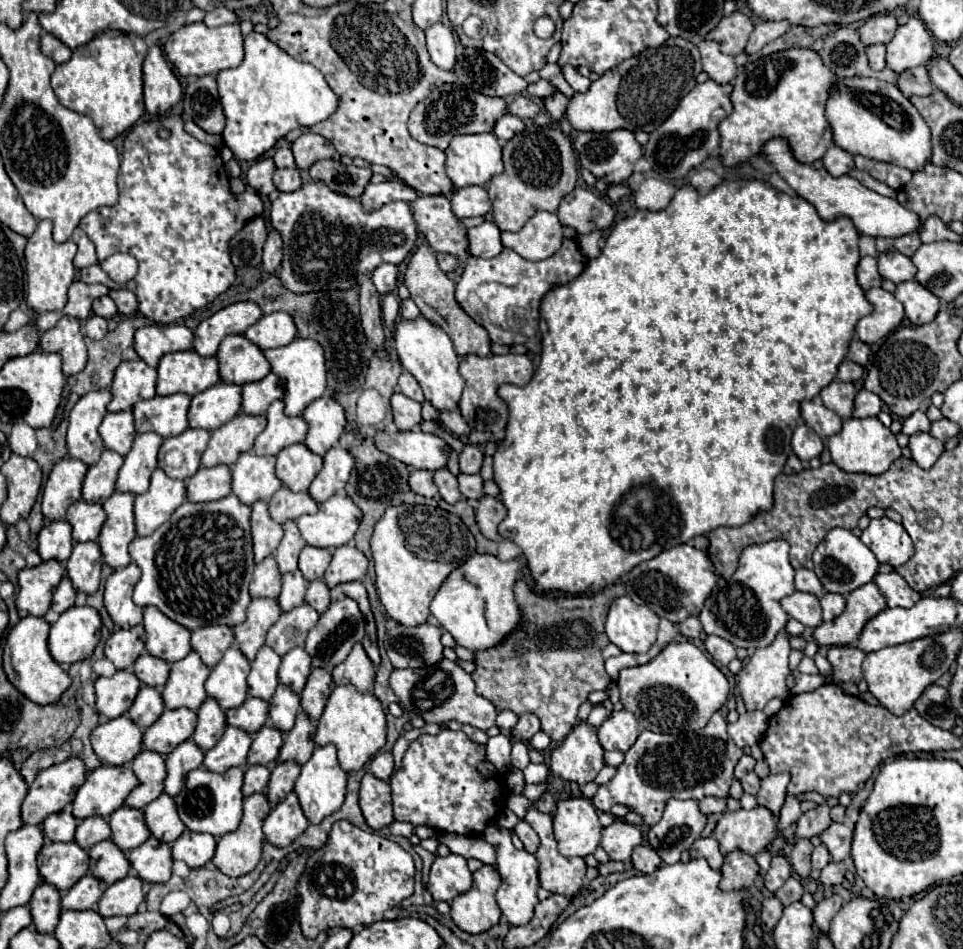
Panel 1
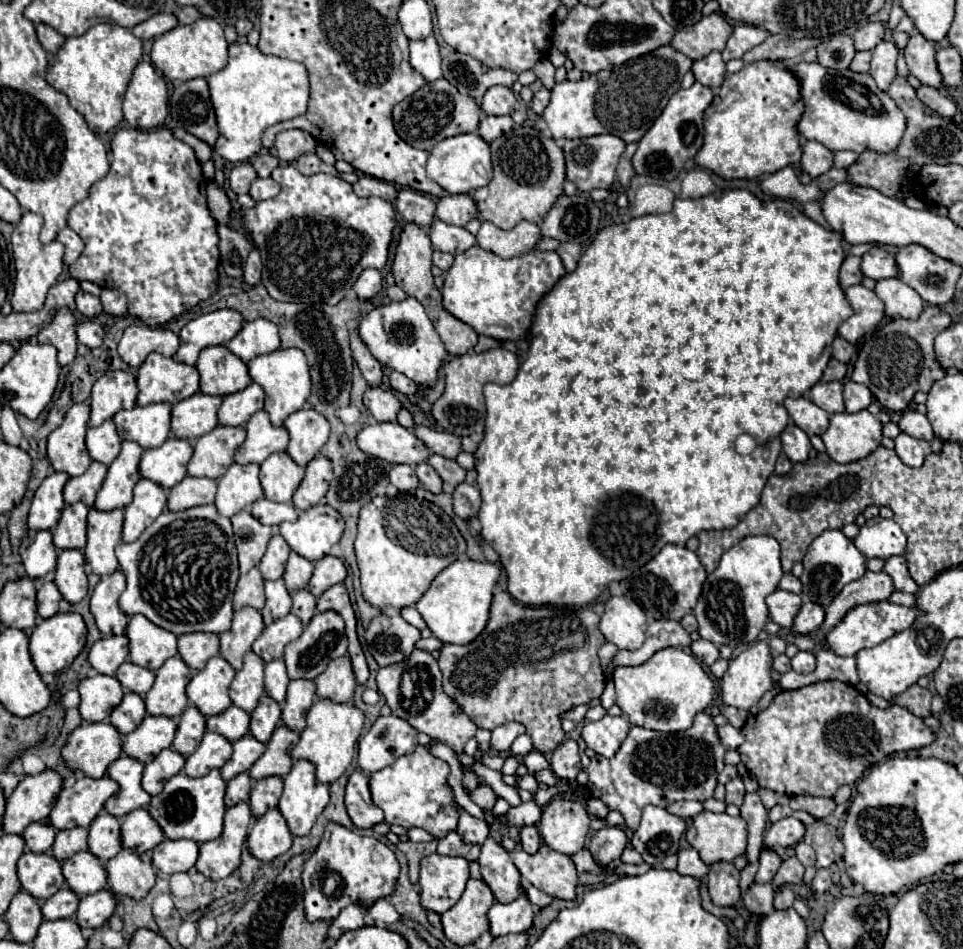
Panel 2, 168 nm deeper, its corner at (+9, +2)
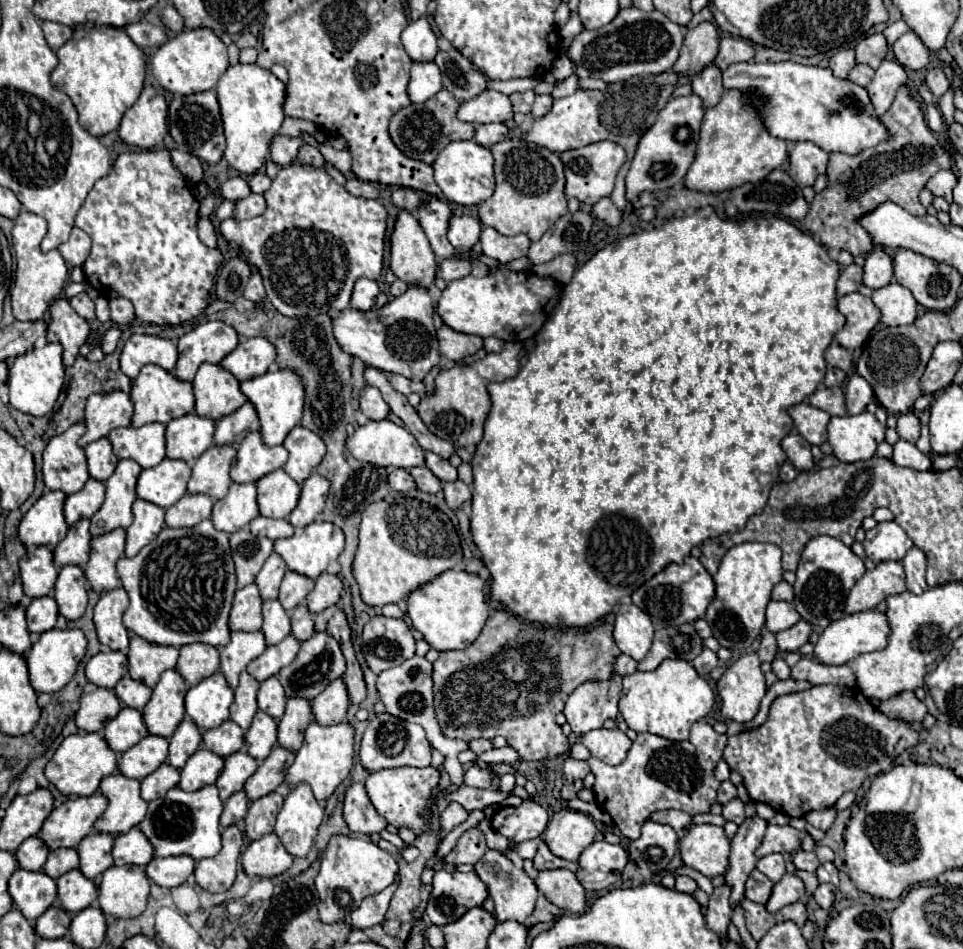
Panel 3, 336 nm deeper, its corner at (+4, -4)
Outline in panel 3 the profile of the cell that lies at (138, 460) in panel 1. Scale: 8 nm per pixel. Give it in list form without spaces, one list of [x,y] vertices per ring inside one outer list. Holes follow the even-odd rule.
[[[134,460],[118,462],[114,474],[106,480],[106,500],[90,518],[92,538],[132,524],[132,504],[136,500],[136,480],[140,470],[142,468]]]

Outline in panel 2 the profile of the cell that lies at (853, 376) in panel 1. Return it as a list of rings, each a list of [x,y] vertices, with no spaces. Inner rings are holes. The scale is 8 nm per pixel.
[[[835,358],[829,360],[825,372],[823,372],[823,382],[833,382],[833,380],[843,380],[847,374],[847,366]]]

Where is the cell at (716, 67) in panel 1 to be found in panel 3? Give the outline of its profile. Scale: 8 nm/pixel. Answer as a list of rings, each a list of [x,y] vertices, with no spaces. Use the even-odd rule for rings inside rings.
[[[710,64],[692,78],[692,94],[702,98],[704,108],[712,108],[720,102],[724,86],[722,86],[722,72],[718,70],[718,66]]]

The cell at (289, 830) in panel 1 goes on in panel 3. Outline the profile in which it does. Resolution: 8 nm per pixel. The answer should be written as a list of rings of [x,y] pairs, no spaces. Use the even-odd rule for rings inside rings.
[[[272,832],[260,840],[250,842],[242,854],[242,868],[252,878],[274,878],[284,874],[292,866],[292,860],[294,858],[284,850],[282,842]]]

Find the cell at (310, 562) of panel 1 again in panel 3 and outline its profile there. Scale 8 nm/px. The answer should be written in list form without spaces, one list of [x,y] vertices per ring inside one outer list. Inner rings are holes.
[[[288,570],[284,574],[284,582],[280,586],[280,596],[278,596],[280,604],[284,606],[284,610],[290,612],[296,606],[300,606],[306,600],[306,596],[312,590],[312,586],[314,586],[314,582],[310,578],[300,576],[300,574]]]

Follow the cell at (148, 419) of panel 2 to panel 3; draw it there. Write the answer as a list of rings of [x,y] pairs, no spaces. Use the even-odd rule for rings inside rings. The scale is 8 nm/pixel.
[[[158,422],[140,428],[116,428],[108,434],[108,440],[120,460],[130,458],[138,462],[140,468],[152,468],[166,458],[164,424]]]

